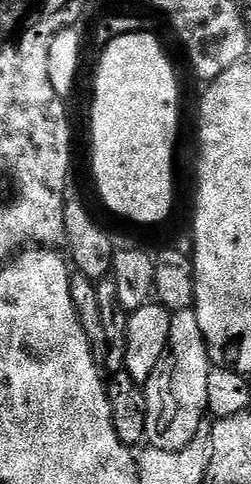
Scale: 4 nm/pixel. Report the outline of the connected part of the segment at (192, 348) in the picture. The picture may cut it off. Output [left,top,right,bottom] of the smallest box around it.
[144,308,209,453]

